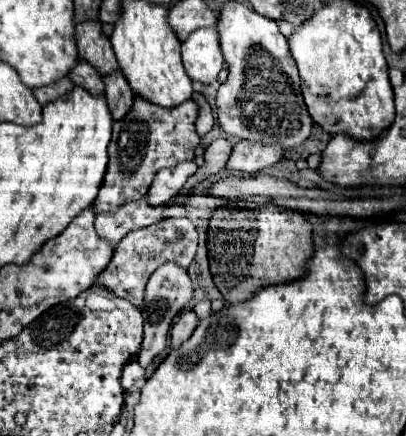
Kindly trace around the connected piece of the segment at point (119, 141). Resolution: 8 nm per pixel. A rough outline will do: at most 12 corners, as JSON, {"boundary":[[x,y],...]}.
{"boundary":[[135,95],[113,125],[93,211],[143,197],[159,169],[193,159],[199,105]]}

